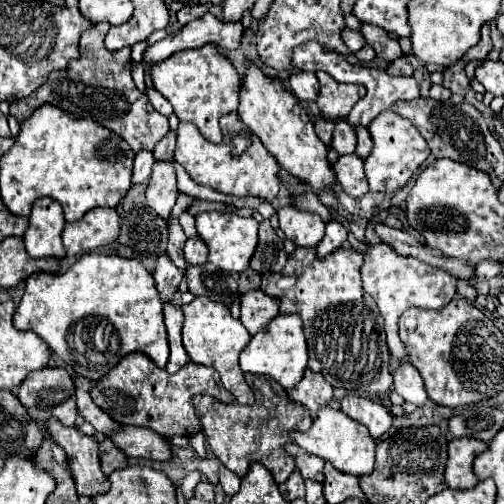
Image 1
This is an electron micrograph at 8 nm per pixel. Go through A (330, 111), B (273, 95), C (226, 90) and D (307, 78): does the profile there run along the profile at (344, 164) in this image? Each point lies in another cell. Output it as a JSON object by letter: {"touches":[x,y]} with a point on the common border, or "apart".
{"A":"apart","B":{"touches":[333,172]},"C":"apart","D":"apart"}

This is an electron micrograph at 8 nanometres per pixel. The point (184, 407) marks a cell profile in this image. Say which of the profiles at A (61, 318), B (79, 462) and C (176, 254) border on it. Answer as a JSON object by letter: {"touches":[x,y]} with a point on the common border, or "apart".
{"A":{"touches":[124,357]},"B":"apart","C":"apart"}

